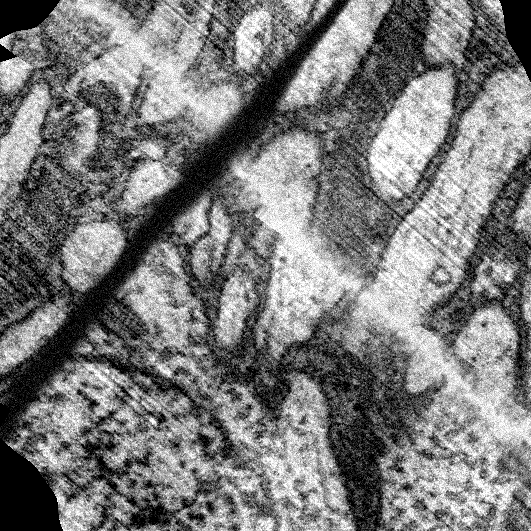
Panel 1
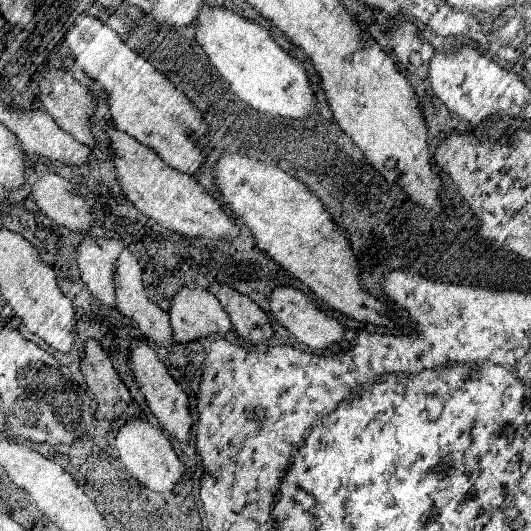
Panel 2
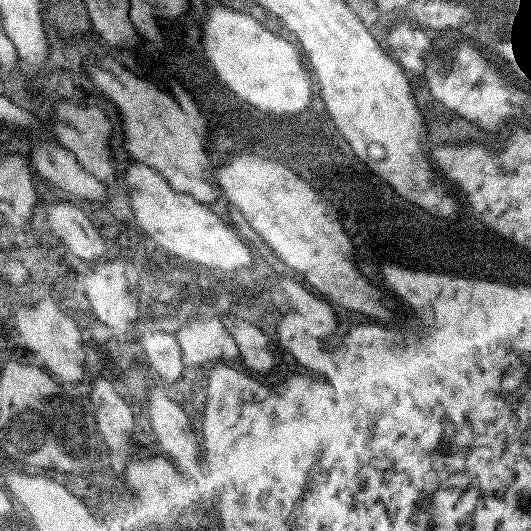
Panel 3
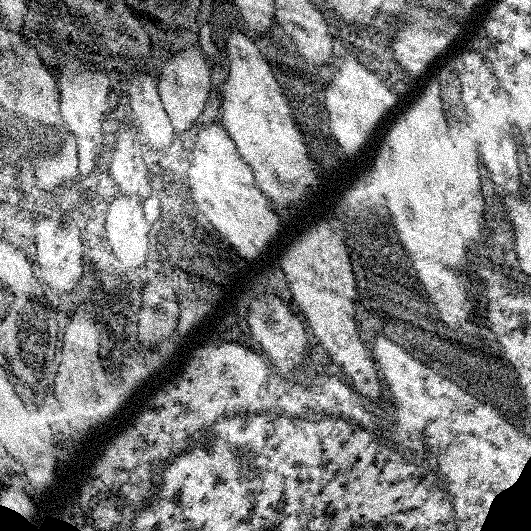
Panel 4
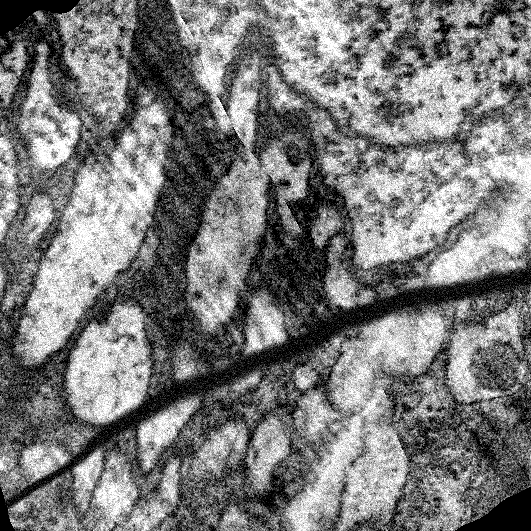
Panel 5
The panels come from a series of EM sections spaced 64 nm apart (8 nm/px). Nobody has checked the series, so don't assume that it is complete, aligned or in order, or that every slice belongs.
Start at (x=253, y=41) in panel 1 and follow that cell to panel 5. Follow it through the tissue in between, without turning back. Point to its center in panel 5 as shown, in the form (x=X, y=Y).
(x=314, y=408)

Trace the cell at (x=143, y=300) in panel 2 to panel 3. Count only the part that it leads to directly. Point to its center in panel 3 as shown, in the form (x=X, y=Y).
(x=165, y=357)

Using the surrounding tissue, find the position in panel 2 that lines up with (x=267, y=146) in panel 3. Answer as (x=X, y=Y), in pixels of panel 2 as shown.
(x=282, y=160)

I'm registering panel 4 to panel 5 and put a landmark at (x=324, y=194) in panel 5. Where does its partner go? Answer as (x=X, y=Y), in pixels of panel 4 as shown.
(x=240, y=345)

